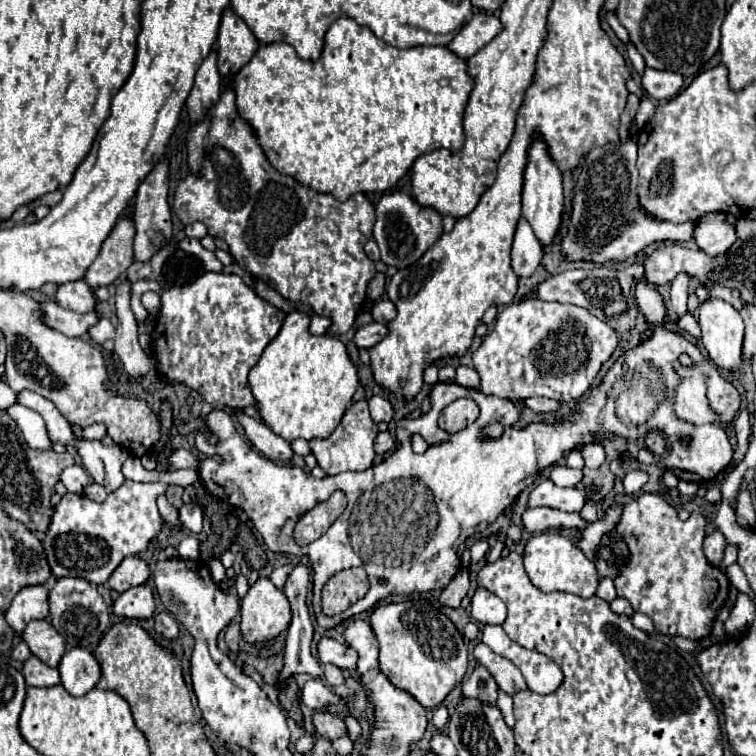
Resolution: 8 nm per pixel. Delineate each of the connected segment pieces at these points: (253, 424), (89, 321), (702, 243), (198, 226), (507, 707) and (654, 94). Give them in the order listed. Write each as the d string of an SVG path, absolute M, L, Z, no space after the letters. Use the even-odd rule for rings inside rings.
M237 410L237 420L245 428L245 434L251 440L251 444L259 452L263 452L267 458L277 460L277 462L285 462L285 464L289 464L293 460L291 444L287 440L283 440L281 436L273 434L263 422L245 416L241 410Z
M41 302L41 306L43 306L45 324L63 332L65 336L85 336L89 328L101 320L101 314L97 310L79 314L61 308L57 302Z
M713 212L705 214L695 228L695 242L697 246L711 256L725 254L731 244L735 242L735 230L723 220L723 214Z
M196 221L191 225L187 225L184 232L189 238L201 239L208 234L207 227L202 222Z
M499 690L497 706L499 706L499 710L503 712L503 718L505 718L507 726L509 726L509 728L513 728L513 726L515 726L515 716L513 716L513 700L511 700L511 696Z
M647 68L641 80L643 80L643 88L645 88L647 96L651 96L655 100L673 98L683 86L681 74L665 72L665 70L653 70L653 68Z

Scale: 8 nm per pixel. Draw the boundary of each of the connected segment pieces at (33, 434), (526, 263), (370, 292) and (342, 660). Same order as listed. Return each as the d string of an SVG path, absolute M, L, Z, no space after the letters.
M13 404L7 414L15 420L15 424L19 426L19 430L23 432L23 438L25 442L31 446L31 448L39 448L39 450L51 450L51 440L47 436L47 430L45 430L45 422L43 418L21 406L21 404Z
M521 218L515 230L515 238L513 238L513 250L511 250L511 266L513 272L519 278L531 276L543 256L543 246L539 242L539 238L535 236L535 232L531 230L531 224Z
M375 274L375 278L369 282L369 286L367 286L367 298L369 300L379 300L379 298L383 298L383 294L385 294L385 274Z
M323 636L317 644L317 652L319 652L319 660L323 664L335 664L339 668L349 668L351 672L355 670L355 664L357 664L357 652L347 646L347 644L339 644L337 640L333 638L327 638Z

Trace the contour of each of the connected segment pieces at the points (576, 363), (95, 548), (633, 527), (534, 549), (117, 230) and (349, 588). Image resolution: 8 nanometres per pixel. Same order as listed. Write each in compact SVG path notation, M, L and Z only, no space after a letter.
M527 298L509 304L497 316L491 334L473 354L473 364L481 376L481 392L487 396L511 402L525 402L535 396L577 402L595 386L601 366L611 358L617 344L617 332L585 308Z
M125 480L121 488L111 492L105 502L97 504L85 496L67 492L53 508L49 530L43 538L43 550L55 578L83 578L91 584L105 584L119 562L129 556L141 556L149 542L161 532L163 520L157 510L157 498L165 494L163 482Z
M641 494L625 506L617 526L617 536L627 542L629 562L615 578L617 596L629 600L635 612L649 616L655 628L667 636L685 636L701 640L711 634L717 610L723 606L729 580L703 556L705 516L691 514L689 520L679 520L671 504L657 494Z
M543 532L543 534L535 534L533 538L529 538L529 542L525 544L525 552L523 552L523 564L525 564L525 572L531 584L543 592L553 592L553 590L569 592L581 598L591 598L597 592L599 578L597 578L595 564L589 562L583 556L583 552L565 534Z
M121 218L105 238L95 262L85 270L83 280L93 292L101 286L113 284L133 264L133 238L133 220Z
M363 568L341 570L331 576L321 592L321 608L323 614L335 616L353 606L359 598L363 598L369 590L369 578Z

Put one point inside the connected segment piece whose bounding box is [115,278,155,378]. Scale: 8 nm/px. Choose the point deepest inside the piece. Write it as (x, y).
(136, 363)

